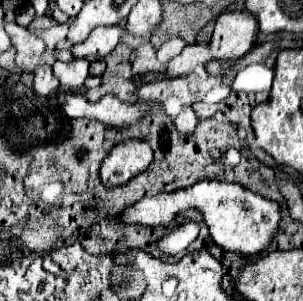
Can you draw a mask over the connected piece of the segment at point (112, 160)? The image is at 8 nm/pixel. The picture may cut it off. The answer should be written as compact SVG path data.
M140 139L122 141L104 159L100 169L100 181L108 189L116 185L124 185L140 173L140 167L148 167L150 161L152 161L152 149L148 143Z

